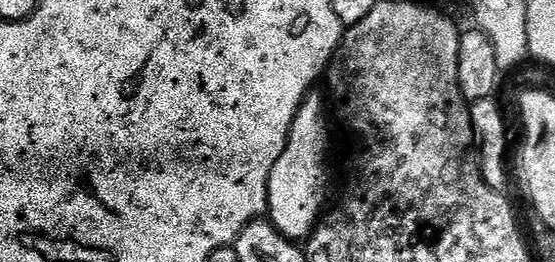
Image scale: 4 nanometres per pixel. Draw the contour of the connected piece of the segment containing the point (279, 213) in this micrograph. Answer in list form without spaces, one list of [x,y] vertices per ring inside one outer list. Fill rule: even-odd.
[[[317,93],[306,95],[301,102],[299,113],[291,125],[291,133],[279,161],[275,161],[275,169],[271,169],[269,178],[269,210],[267,218],[280,235],[292,241],[305,241],[312,235],[314,227],[322,218],[321,206],[325,203],[325,150],[329,147],[329,131],[321,118],[325,111],[321,108],[321,99]]]

